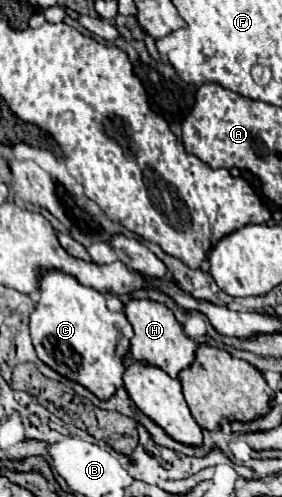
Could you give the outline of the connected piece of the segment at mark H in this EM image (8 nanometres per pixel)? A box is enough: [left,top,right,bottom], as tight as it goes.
[123,299,197,379]

